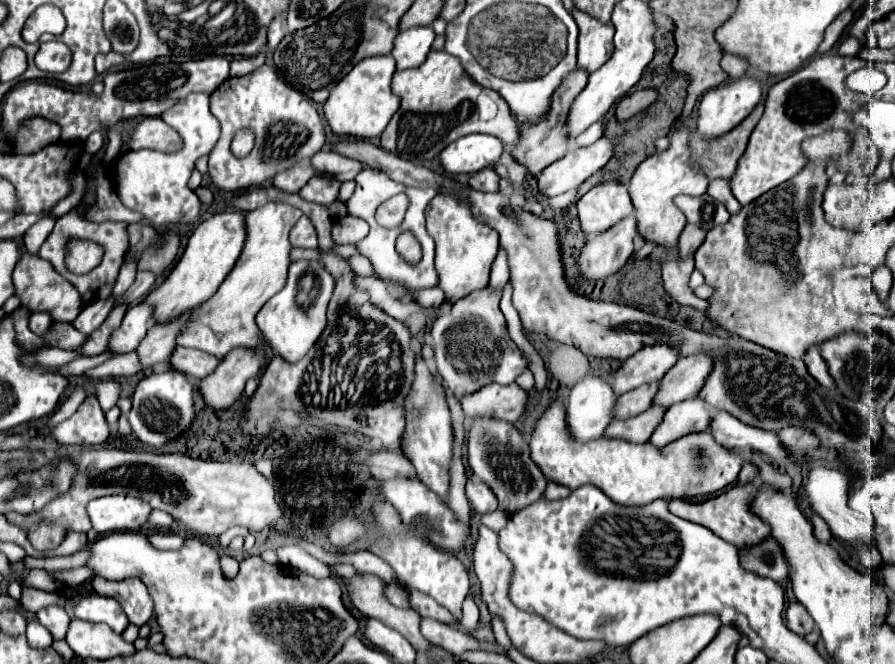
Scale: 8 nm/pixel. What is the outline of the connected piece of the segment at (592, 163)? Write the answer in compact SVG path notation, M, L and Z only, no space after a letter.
M602 136L598 142L584 148L572 148L570 152L566 152L566 156L540 172L538 188L544 196L550 198L578 188L594 172L604 168L612 156L614 140L608 136Z

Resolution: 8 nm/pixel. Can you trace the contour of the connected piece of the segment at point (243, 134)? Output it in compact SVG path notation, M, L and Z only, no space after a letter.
M250 128L238 130L232 144L230 144L230 150L236 156L244 156L244 154L250 154L250 148L254 148L254 132Z

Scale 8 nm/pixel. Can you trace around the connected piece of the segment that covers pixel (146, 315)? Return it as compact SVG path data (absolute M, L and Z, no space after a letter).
M140 302L132 308L128 308L122 326L112 334L110 338L110 350L118 354L126 354L138 348L138 344L144 340L150 324L154 324L154 306Z

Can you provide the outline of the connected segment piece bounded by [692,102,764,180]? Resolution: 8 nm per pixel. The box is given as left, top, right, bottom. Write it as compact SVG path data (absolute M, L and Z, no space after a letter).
M760 102L752 114L740 122L730 132L718 138L692 136L692 152L696 152L696 168L708 172L708 178L730 178L736 172L738 160L742 158L748 138L764 112L764 102Z

